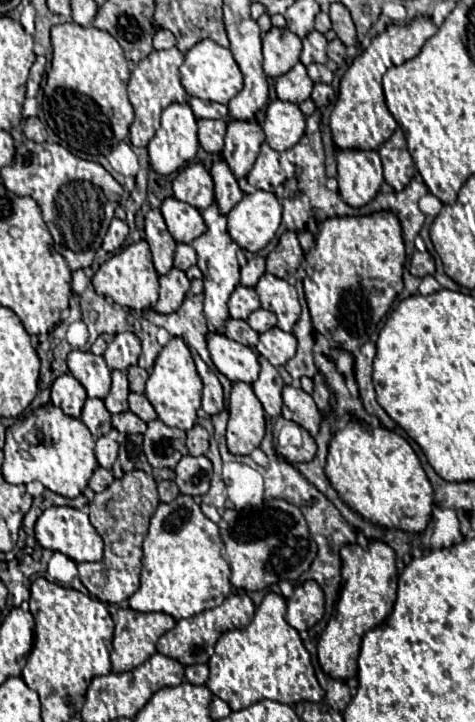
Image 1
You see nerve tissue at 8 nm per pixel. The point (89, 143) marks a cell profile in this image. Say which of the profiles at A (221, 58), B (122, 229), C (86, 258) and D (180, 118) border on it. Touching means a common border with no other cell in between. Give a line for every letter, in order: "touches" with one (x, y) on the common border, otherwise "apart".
A: apart
B: apart
C: touches (69, 149)
D: apart

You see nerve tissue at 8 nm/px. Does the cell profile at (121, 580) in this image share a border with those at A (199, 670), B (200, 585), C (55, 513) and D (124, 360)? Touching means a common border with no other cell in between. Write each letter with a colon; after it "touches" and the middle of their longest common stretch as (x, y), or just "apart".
A: apart
B: touches (142, 552)
C: touches (98, 535)
D: apart

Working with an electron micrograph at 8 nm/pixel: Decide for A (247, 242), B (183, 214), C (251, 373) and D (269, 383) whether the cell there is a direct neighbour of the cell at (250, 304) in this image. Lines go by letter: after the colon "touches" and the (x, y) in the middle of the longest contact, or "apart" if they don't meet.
A: apart
B: apart
C: apart
D: apart

